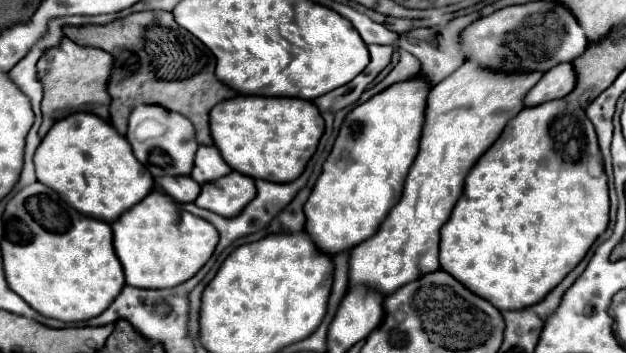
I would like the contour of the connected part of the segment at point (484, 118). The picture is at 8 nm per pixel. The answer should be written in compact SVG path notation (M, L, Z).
M465 60L461 68L457 68L443 82L435 84L427 98L425 110L425 126L421 134L419 154L407 174L405 190L401 200L391 208L389 216L381 222L379 230L359 246L351 250L349 260L349 286L355 284L371 284L381 294L391 294L403 284L417 280L427 272L439 270L439 230L449 220L449 214L463 192L463 180L479 156L499 138L505 124L521 112L523 98L529 88L533 88L541 80L543 72L535 72L533 76L497 76L495 72L485 72L485 68L477 68L473 60Z

